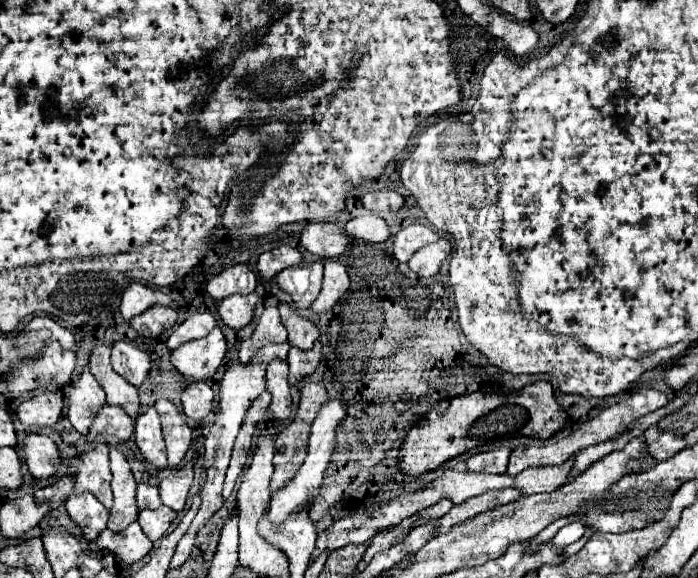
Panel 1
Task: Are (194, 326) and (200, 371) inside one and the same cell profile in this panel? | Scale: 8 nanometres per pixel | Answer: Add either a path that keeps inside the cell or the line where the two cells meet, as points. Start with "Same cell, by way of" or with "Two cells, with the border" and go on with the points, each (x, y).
Two cells, with the border (171, 350), (177, 349), (188, 341), (206, 337), (217, 326)

